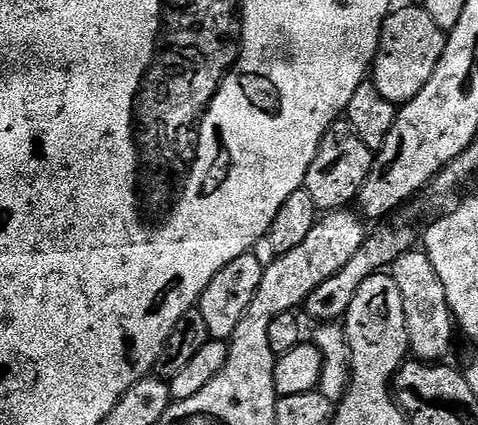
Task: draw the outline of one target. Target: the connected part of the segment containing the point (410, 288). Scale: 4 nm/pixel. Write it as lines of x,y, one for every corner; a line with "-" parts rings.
422,249
402,253
402,257
392,263
390,274
394,285
398,285
398,293
402,293
411,354
420,361
447,360
452,347
454,320
446,301
446,289
442,289
442,277
438,277
434,265
430,265
430,257

